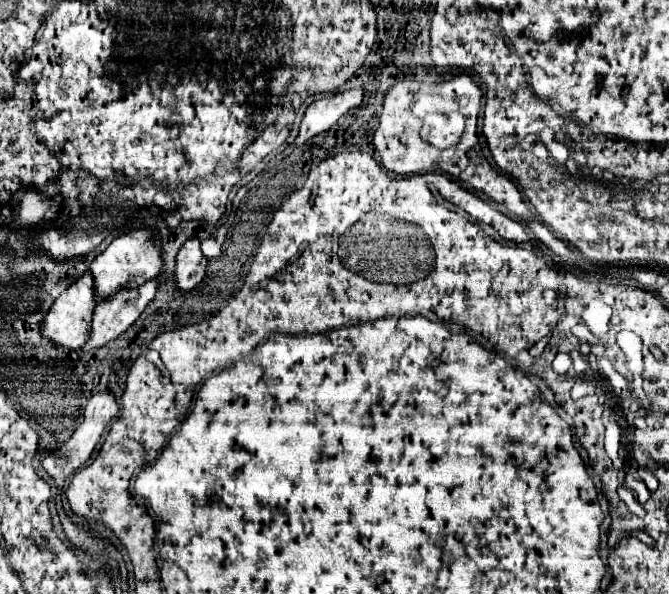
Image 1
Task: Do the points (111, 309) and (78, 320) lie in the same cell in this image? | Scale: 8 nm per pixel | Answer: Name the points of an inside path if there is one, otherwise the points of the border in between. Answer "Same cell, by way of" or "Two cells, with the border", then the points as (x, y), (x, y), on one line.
Two cells, with the border (80, 350), (81, 345), (85, 344), (85, 337), (87, 337), (89, 332), (89, 321), (91, 321), (92, 319), (92, 314), (94, 313), (97, 304)

